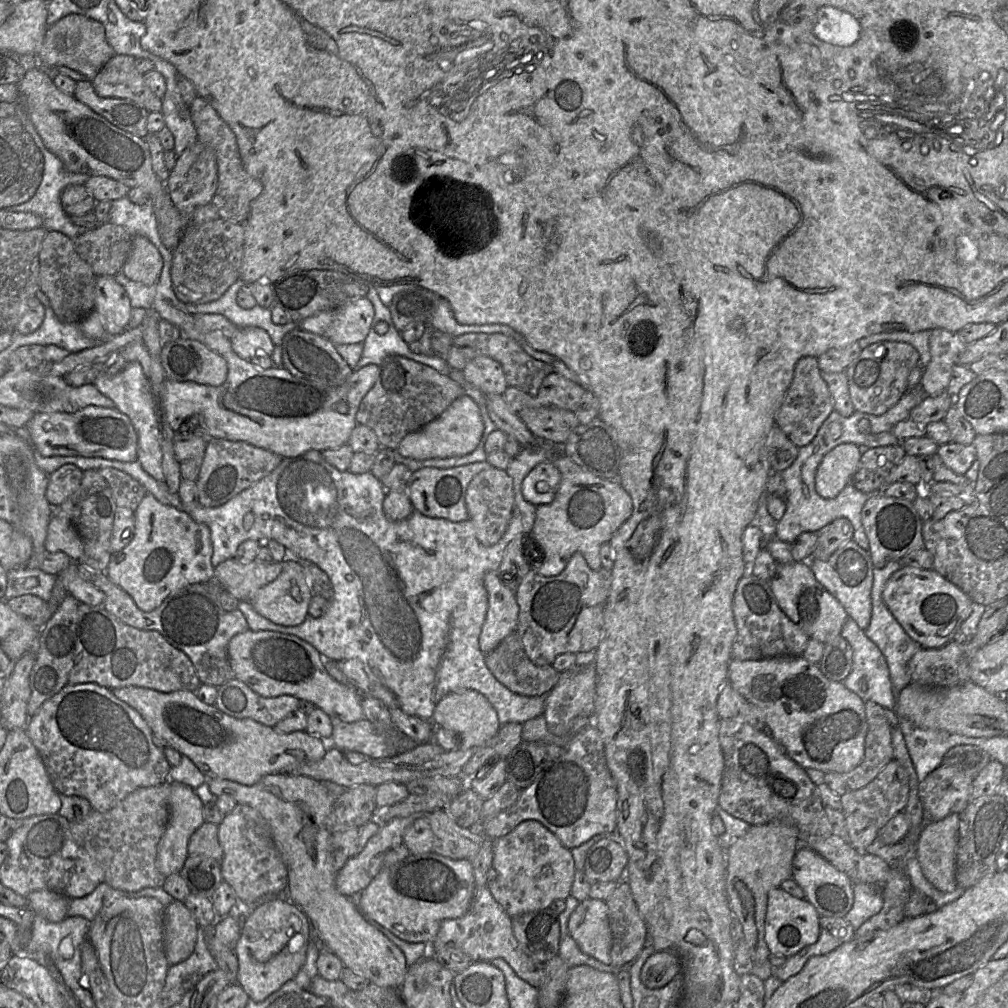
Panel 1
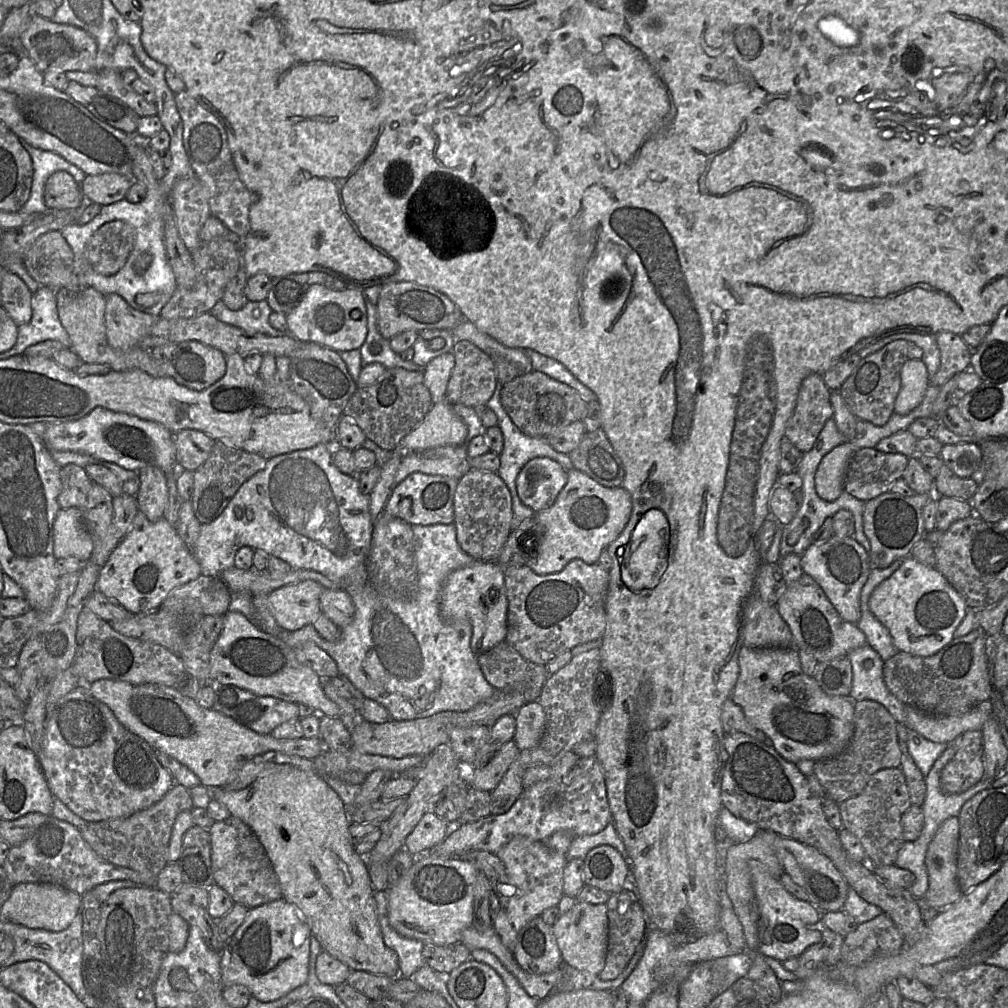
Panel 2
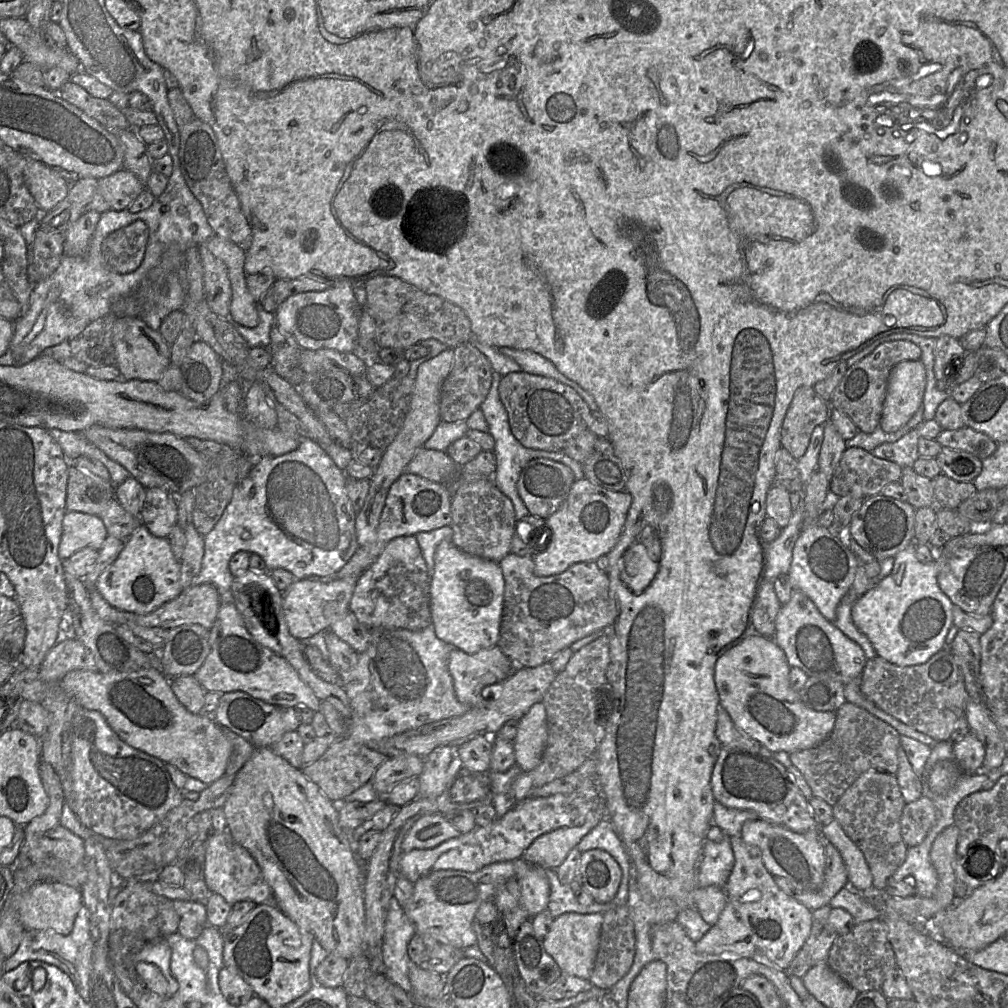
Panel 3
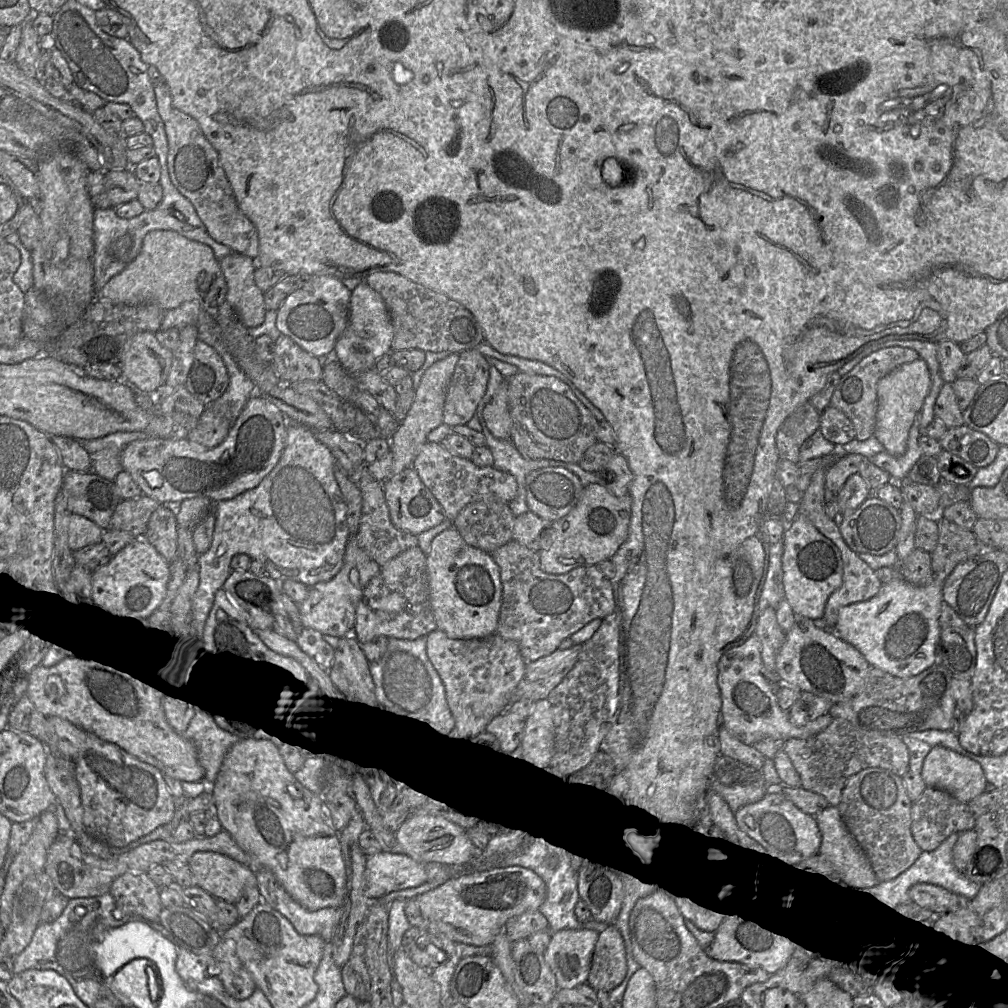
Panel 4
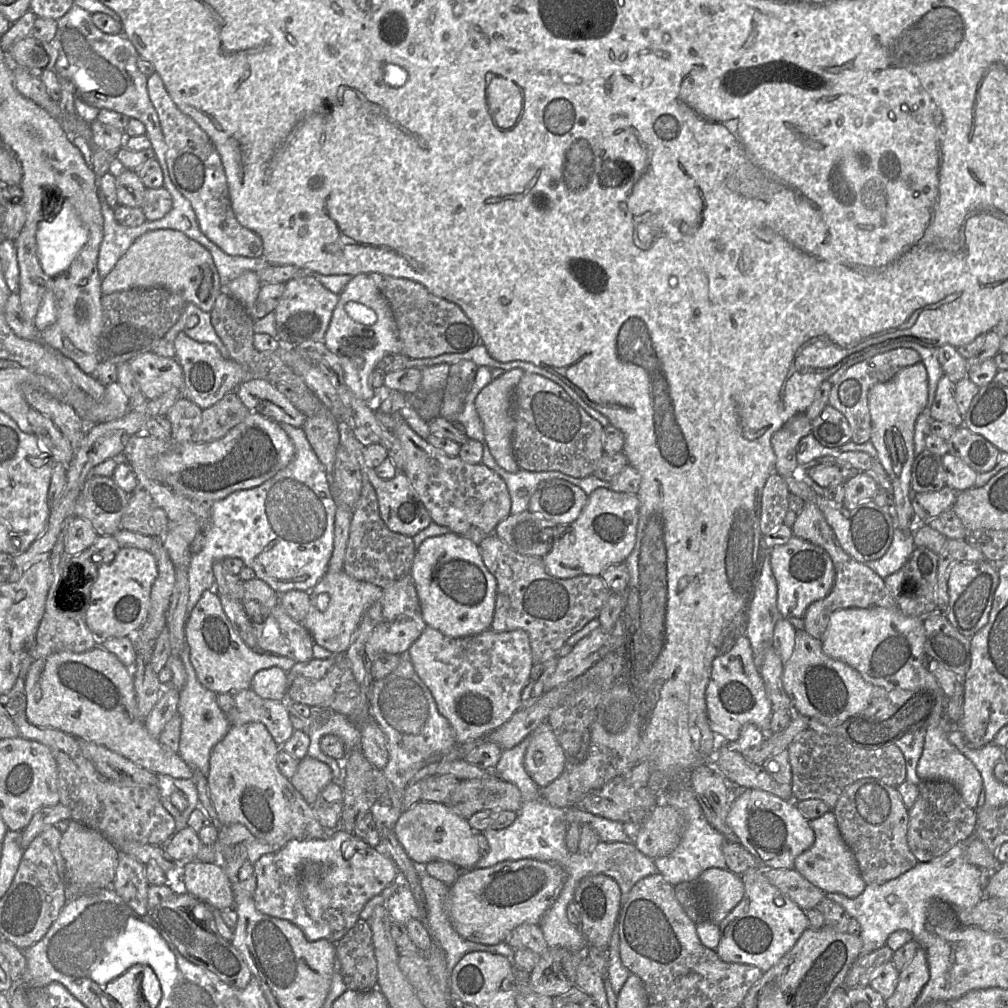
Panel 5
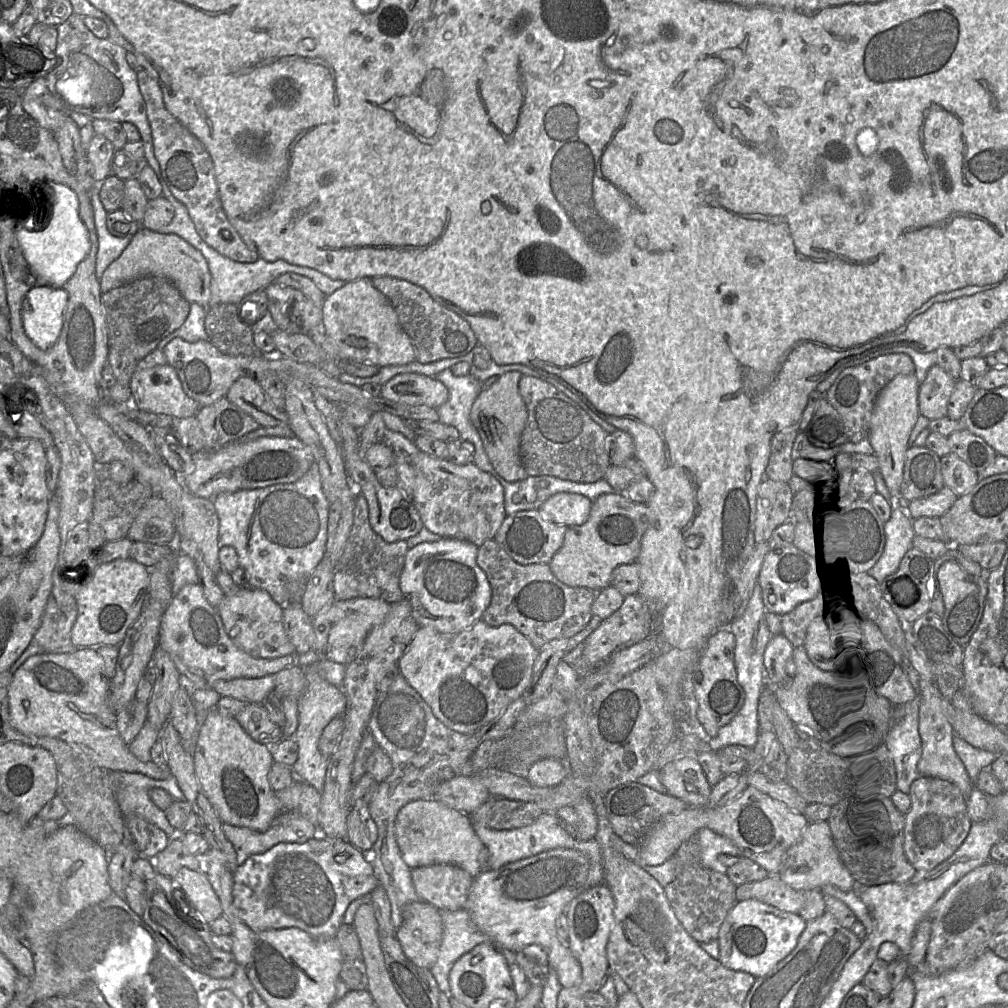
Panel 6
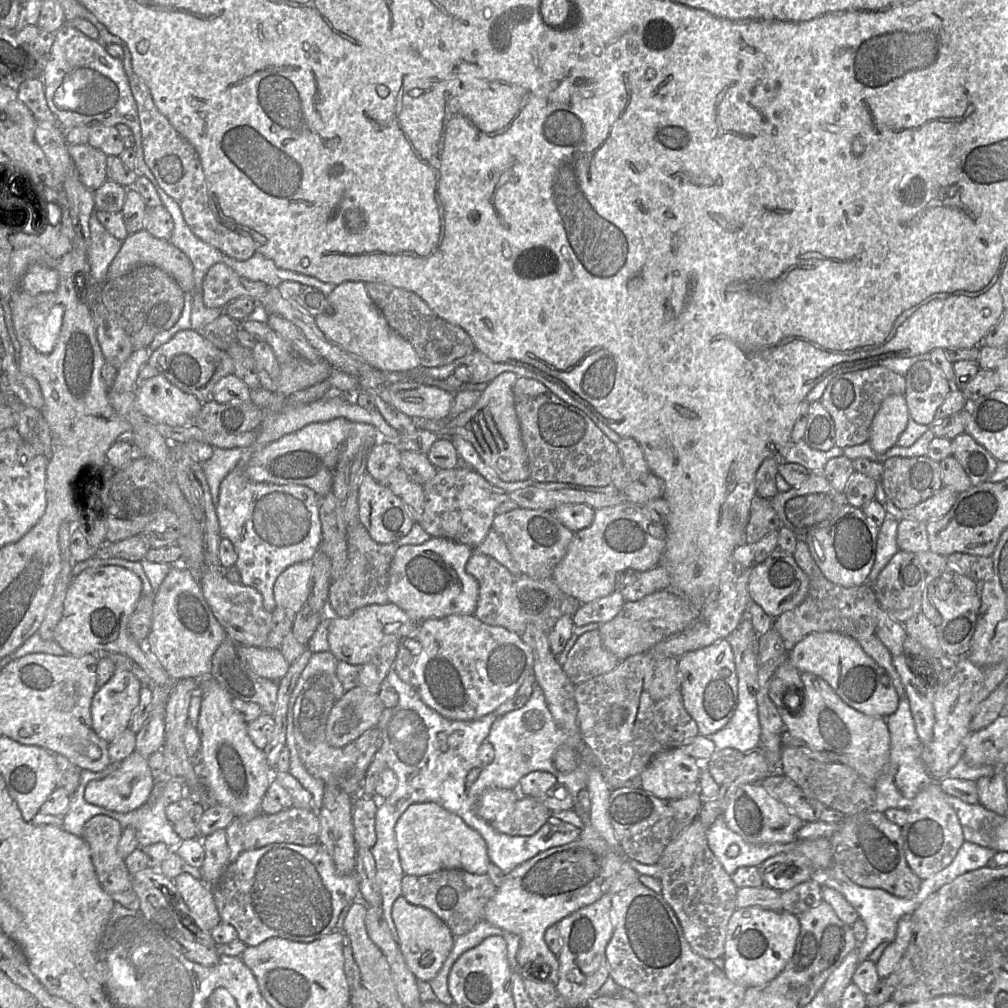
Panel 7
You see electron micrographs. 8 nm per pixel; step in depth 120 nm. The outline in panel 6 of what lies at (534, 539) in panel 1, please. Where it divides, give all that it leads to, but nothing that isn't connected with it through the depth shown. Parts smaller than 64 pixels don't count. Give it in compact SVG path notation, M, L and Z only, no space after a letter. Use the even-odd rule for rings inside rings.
M617 492L602 494L591 502L587 521L567 527L563 544L548 565L552 574L567 586L600 591L610 586L611 573L616 567L637 560L642 536L649 526L648 507Z

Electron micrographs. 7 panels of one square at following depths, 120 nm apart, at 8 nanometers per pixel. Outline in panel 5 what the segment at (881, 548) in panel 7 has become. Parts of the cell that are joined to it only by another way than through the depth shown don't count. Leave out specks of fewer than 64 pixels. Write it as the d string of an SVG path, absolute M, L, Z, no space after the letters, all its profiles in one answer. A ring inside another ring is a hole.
M895 528L892 542L886 553L880 559L865 564L883 579L898 571L915 548L913 531L914 528L913 530Z

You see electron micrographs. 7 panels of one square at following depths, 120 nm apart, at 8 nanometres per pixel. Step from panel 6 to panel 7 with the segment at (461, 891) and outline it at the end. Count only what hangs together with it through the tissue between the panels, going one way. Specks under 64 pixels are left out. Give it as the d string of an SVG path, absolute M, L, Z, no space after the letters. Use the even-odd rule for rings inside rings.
M441 869L422 876L404 875L401 886L401 896L410 904L435 913L449 927L454 937L469 932L484 919L485 907L495 892L486 874L477 875L461 869Z

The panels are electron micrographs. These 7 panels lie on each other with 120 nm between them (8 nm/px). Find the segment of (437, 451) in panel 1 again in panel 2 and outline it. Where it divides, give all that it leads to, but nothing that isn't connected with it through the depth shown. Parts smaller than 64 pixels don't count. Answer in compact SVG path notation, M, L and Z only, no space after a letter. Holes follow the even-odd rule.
M446 399L435 403L422 422L400 442L402 452L421 452L427 449L462 445L467 426Z

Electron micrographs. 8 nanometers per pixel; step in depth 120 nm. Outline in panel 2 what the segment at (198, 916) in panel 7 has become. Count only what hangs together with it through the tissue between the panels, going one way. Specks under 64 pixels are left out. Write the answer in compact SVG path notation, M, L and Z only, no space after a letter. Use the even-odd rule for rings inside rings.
M229 816L209 828L211 863L215 884L224 889L235 904L248 909L282 899L282 891L264 847L250 827L237 817Z

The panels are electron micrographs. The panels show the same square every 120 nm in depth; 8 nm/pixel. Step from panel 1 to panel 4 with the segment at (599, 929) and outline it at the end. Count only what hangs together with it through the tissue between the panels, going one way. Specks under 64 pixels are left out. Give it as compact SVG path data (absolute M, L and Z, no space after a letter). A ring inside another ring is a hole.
M589 928L563 929L552 932L549 944L543 951L543 956L555 975L559 989L574 988L587 981L598 937L599 931Z

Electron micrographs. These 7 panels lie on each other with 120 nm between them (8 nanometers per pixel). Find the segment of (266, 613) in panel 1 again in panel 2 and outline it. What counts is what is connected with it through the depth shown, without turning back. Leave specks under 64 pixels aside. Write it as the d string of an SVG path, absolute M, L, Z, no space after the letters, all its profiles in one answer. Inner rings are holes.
M311 580L275 589L268 595L268 602L277 624L287 631L313 624L322 614L320 595L324 590L324 586Z

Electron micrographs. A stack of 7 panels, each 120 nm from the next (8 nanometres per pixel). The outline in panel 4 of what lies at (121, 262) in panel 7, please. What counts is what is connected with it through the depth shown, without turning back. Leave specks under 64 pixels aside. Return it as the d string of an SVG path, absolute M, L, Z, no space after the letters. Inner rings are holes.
M173 230L148 232L138 255L96 292L98 300L128 305L149 303L164 310L175 309L186 301L197 301L214 318L226 295L227 284L212 248Z

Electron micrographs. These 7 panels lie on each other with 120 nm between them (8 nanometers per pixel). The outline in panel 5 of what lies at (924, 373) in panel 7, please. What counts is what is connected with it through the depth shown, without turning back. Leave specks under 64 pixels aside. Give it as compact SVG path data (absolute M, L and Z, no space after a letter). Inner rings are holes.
M945 374L938 382L935 398L930 407L930 416L933 420L955 427L963 426L963 415L959 413L955 402L955 383Z

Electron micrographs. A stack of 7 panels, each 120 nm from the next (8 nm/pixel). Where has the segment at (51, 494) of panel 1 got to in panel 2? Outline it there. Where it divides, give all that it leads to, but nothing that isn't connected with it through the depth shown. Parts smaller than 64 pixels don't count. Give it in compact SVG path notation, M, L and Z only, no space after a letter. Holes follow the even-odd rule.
M69 464L61 468L61 492L58 496L60 508L82 508L87 501L93 481L84 467Z

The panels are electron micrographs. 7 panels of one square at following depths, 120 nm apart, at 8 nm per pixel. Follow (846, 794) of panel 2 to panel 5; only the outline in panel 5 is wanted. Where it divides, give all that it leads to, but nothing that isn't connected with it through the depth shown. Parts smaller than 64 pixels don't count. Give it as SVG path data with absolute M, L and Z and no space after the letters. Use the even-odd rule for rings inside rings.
M806 729L797 734L787 747L791 766L791 790L796 801L819 799L832 811L845 788L863 778L875 778L897 788L906 778L906 764L902 751L895 744L876 749L857 748L841 737Z

